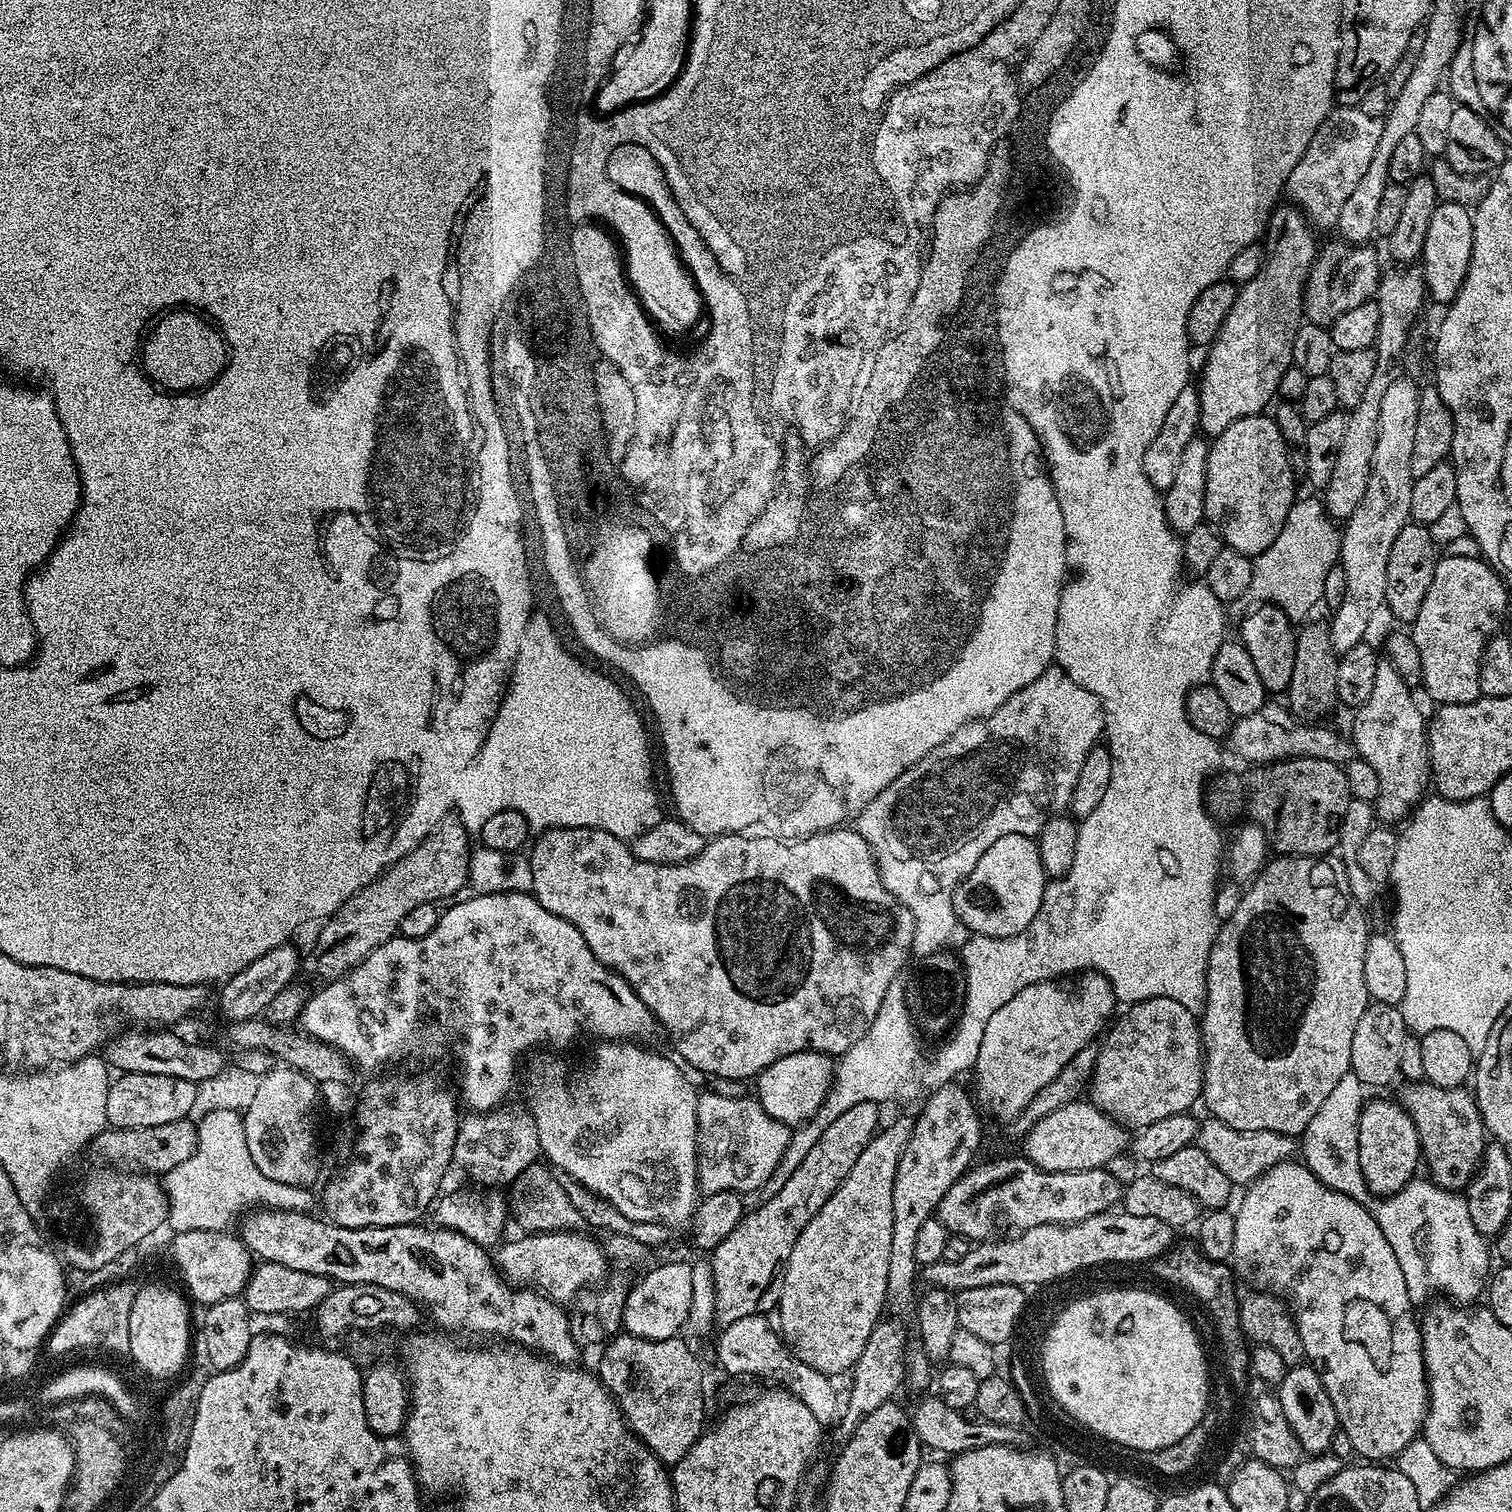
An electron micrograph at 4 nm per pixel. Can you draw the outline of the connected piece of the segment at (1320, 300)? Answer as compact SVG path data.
M1335 239L1317 251L1308 280L1304 283L1302 316L1310 324L1332 325L1335 320L1342 318L1342 314L1346 314L1346 310L1354 310L1354 306L1362 306L1362 302L1373 299L1379 286L1382 267L1372 246Z

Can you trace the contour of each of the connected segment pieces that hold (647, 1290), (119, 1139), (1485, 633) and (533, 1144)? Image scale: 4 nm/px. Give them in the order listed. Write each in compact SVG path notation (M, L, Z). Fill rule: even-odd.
M676 1260L673 1264L657 1263L645 1271L624 1297L622 1328L627 1335L643 1340L671 1340L681 1335L687 1322L691 1302L692 1264ZM681 1328L681 1332L680 1332Z
M188 1118L140 1129L109 1127L94 1137L90 1152L93 1152L104 1166L139 1166L152 1174L165 1174L194 1154L196 1129L197 1125Z
M1444 554L1437 559L1434 582L1430 582L1426 598L1422 598L1422 610L1418 610L1418 618L1410 624L1410 633L1422 660L1422 688L1436 699L1437 705L1465 704L1481 696L1480 659L1489 639L1501 631L1500 619L1508 608L1508 592L1510 588L1504 583L1503 576L1479 555L1456 557Z
M498 1108L487 1113L467 1113L455 1136L453 1163L486 1188L511 1185L529 1166L541 1157L537 1124L527 1111ZM484 1184L484 1185L482 1185Z

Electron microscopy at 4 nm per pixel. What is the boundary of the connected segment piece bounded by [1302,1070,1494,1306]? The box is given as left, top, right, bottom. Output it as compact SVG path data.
M1350 1070L1339 1080L1338 1086L1334 1086L1334 1090L1330 1090L1326 1102L1322 1102L1318 1114L1314 1114L1314 1118L1310 1118L1310 1126L1306 1126L1306 1130L1302 1133L1303 1163L1308 1165L1309 1170L1323 1184L1364 1205L1374 1218L1374 1222L1378 1222L1378 1226L1382 1226L1382 1234L1386 1234L1386 1242L1390 1242L1394 1255L1398 1257L1398 1266L1402 1266L1402 1278L1406 1278L1406 1290L1413 1302L1426 1299L1431 1292L1445 1292L1448 1295L1445 1297L1464 1306L1479 1301L1476 1299L1479 1296L1481 1299L1485 1295L1494 1256L1490 1251L1489 1241L1478 1230L1478 1226L1470 1214L1467 1199L1459 1191L1439 1188L1428 1178L1414 1179L1402 1190L1398 1190L1398 1194L1383 1198L1374 1196L1366 1186L1366 1178L1362 1178L1362 1166L1358 1166L1358 1126L1366 1103L1364 1092L1366 1093L1366 1086L1358 1078L1358 1074L1354 1074Z

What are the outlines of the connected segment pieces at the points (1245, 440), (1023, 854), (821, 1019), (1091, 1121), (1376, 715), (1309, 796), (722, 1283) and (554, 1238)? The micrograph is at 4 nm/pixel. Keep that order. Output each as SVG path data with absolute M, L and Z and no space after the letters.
M1268 414L1238 418L1222 434L1211 441L1205 470L1204 520L1219 533L1220 539L1229 548L1253 558L1262 554L1278 538L1286 522L1291 506L1298 499L1296 493L1297 473L1288 461L1288 444Z
M1006 834L1006 838L998 838L998 842L994 842L994 846L990 846L982 858L978 858L974 870L970 870L952 889L952 905L957 921L963 927L965 924L969 933L977 936L1013 936L1024 932L1026 926L1034 922L1042 906L1045 887L1044 863L1035 839L1022 834Z
M848 826L831 829L827 832L817 832L814 836L807 838L797 838L791 842L777 838L775 836L741 836L739 834L729 834L727 836L714 836L705 843L704 850L699 856L693 860L687 860L681 864L655 864L654 862L639 861L631 847L625 841L618 839L614 834L610 834L606 830L598 830L597 828L549 828L541 831L540 836L536 840L536 845L530 853L530 861L533 870L533 888L532 892L536 897L536 901L546 910L550 910L550 914L558 914L558 918L566 918L566 922L570 922L578 930L578 934L582 934L582 938L586 938L586 946L590 946L590 950L598 959L601 960L608 968L618 973L626 983L636 992L638 998L642 998L642 1002L652 1017L656 1020L657 1025L661 1029L668 1031L668 1036L672 1039L672 1044L676 1047L675 1055L689 1069L697 1068L700 1072L709 1072L712 1078L721 1080L735 1080L737 1082L751 1081L766 1070L766 1066L770 1066L778 1058L786 1058L786 1054L798 1054L799 1052L823 1052L833 1058L843 1056L846 1050L850 1050L850 1046L854 1046L854 1042L858 1042L858 1038L862 1038L862 1034L866 1034L866 1030L874 1022L874 1018L878 1014L878 1006L882 1006L882 998L886 998L886 990L890 990L890 982L894 982L901 975L900 971L904 968L908 956L912 952L912 939L916 933L916 920L910 914L910 910L906 906L902 906L889 892L884 889L884 883L880 881L880 872L876 869L876 860L872 857L867 842L860 837L860 833Z
M1079 1098L1072 1104L1046 1114L1026 1133L1022 1141L1023 1155L1044 1172L1085 1172L1108 1166L1123 1148L1125 1151L1129 1147L1130 1136L1125 1125L1111 1120L1087 1099Z
M1387 658L1381 659L1378 674L1374 674L1374 690L1370 690L1370 698L1366 698L1366 702L1355 709L1353 715L1356 717L1352 720L1350 744L1355 755L1369 763L1371 769L1378 774L1378 796L1374 801L1374 807L1375 815L1384 822L1400 819L1403 821L1419 805L1420 801L1425 799L1429 791L1427 788L1430 788L1432 761L1428 759L1426 716L1420 713L1420 708L1411 694L1413 693L1410 687L1391 662Z
M1297 756L1257 767L1248 776L1248 812L1266 834L1269 849L1280 856L1322 856L1339 842L1339 828L1353 796L1341 765Z
M871 1100L870 1102L858 1102L858 1106L850 1106L850 1110L846 1110L846 1114L838 1114L838 1118L834 1118L834 1122L830 1122L830 1126L826 1126L820 1131L820 1137L816 1139L814 1146L810 1146L810 1154L806 1154L802 1166L798 1166L798 1170L794 1170L794 1174L790 1174L790 1178L786 1178L786 1186L783 1186L782 1190L779 1190L778 1194L774 1194L769 1200L758 1203L759 1205L753 1212L752 1209L745 1211L744 1217L734 1226L734 1230L730 1230L730 1234L726 1234L726 1238L717 1248L711 1249L710 1261L713 1268L714 1294L716 1295L715 1319L720 1324L722 1322L724 1326L732 1326L740 1318L746 1318L747 1315L771 1313L771 1308L773 1311L779 1305L780 1291L784 1281L784 1267L790 1258L790 1250L794 1250L794 1242L798 1238L798 1234L802 1234L802 1230L806 1230L810 1218L814 1218L814 1214L818 1214L818 1210L822 1210L822 1206L826 1206L826 1202L834 1194L834 1190L838 1190L838 1186L846 1178L846 1174L850 1174L854 1162L858 1162L864 1147L876 1135L882 1124L880 1108L881 1105L877 1101Z
M580 1230L520 1234L517 1240L512 1240L509 1244L501 1243L495 1249L495 1267L509 1284L534 1288L555 1300L557 1304L567 1305L575 1301L585 1286L603 1281L604 1271L610 1266L610 1260L605 1255L601 1241L591 1240L583 1234Z

